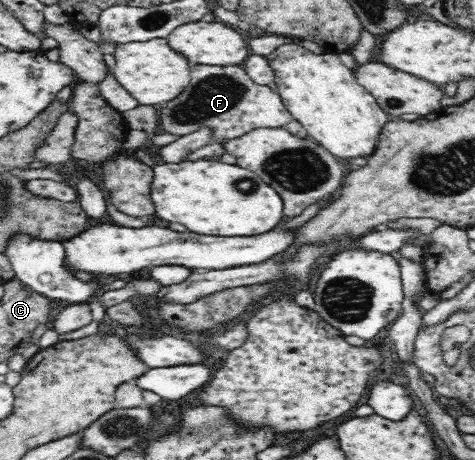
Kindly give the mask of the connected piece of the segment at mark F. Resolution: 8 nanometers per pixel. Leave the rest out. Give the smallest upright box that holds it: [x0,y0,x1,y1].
[160,64,295,144]

